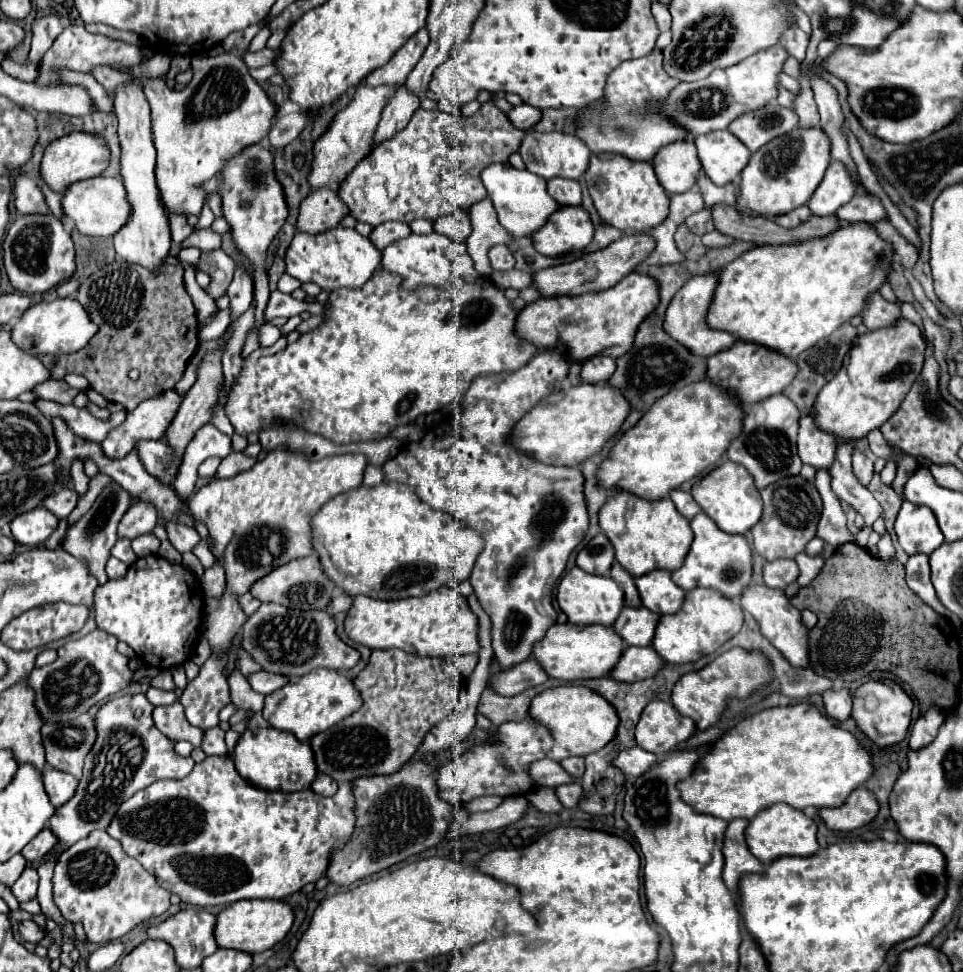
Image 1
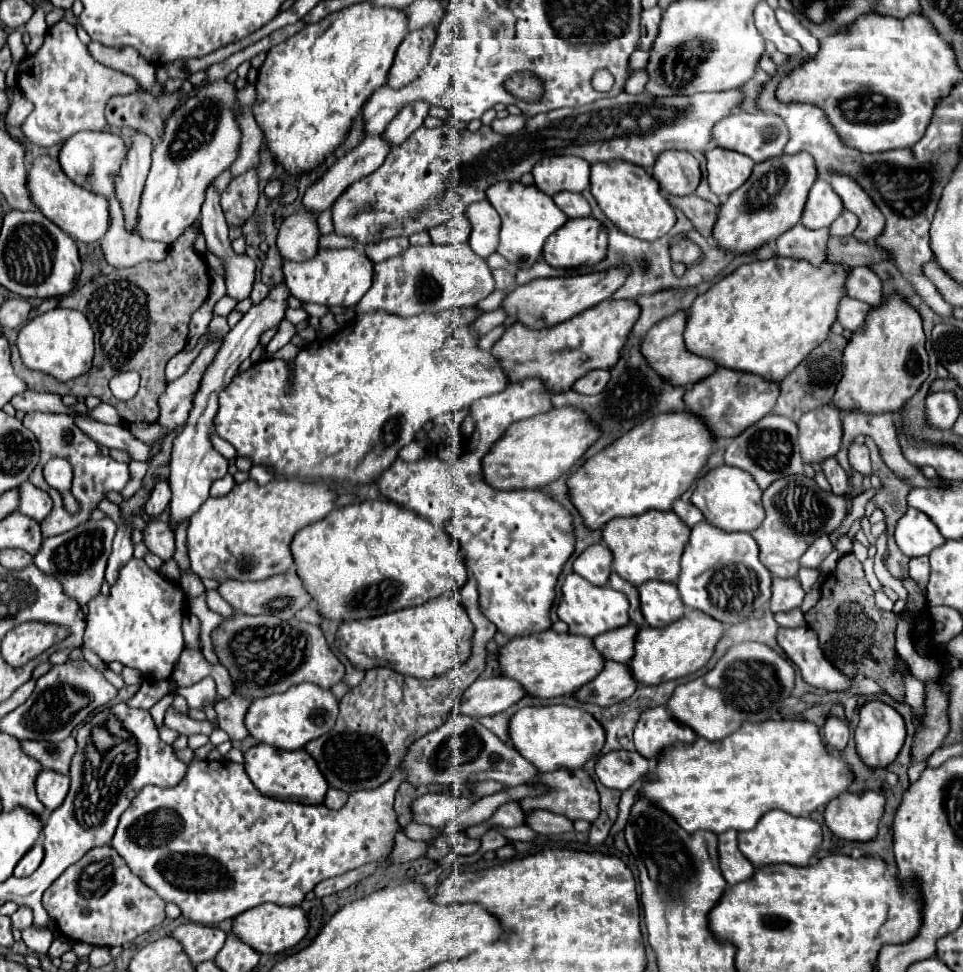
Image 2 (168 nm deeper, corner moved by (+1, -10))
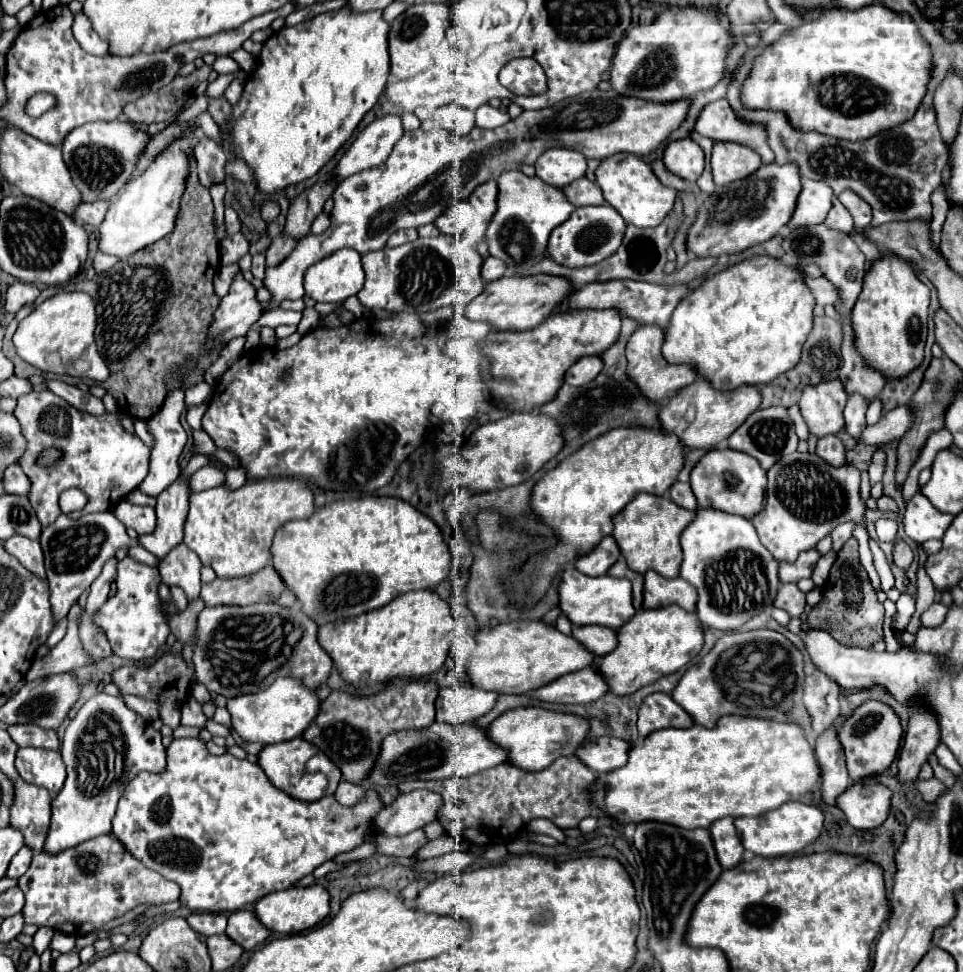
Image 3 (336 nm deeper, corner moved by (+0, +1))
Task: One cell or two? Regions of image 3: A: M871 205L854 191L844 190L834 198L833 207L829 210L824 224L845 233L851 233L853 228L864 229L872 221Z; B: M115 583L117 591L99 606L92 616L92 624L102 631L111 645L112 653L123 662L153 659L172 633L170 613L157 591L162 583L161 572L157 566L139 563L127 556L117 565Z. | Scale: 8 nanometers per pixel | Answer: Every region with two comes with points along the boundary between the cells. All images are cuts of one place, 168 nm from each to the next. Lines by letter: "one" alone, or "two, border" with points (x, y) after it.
A: two, border (835, 198), (848, 210), (854, 226)
B: one

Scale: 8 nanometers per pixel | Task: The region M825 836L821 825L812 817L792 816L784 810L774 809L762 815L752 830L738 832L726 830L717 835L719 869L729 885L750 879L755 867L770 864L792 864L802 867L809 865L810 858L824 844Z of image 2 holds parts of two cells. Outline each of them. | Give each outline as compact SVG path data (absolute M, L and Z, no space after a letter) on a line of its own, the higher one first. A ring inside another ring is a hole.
M774 809L762 815L752 830L738 832L738 848L753 866L770 864L792 864L802 867L809 865L810 858L824 844L825 836L821 825L812 817L792 816L784 810Z
M733 829L717 835L719 869L729 885L750 879L755 871L755 866L740 852L737 836L738 831Z

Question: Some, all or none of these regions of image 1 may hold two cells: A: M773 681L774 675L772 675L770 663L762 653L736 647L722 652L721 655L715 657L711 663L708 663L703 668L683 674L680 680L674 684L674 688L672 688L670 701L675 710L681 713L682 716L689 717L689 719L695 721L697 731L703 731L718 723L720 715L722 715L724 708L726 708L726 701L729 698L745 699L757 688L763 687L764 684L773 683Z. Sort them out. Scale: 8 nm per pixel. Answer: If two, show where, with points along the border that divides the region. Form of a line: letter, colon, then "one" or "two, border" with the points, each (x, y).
A: one

